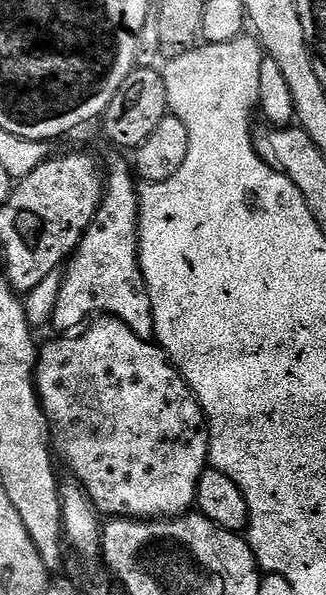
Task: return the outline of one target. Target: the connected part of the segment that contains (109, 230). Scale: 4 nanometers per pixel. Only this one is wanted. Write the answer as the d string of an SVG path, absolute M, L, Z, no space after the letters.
M113 161L109 169L107 165L104 182L105 192L101 194L97 217L92 227L85 232L77 252L64 270L65 282L62 283L61 290L57 293L57 302L53 305L53 325L61 329L57 331L77 331L90 319L108 315L131 327L135 335L149 339L154 336L153 312L145 277L141 273L141 254L137 239L139 185L130 162L128 165L125 161Z

